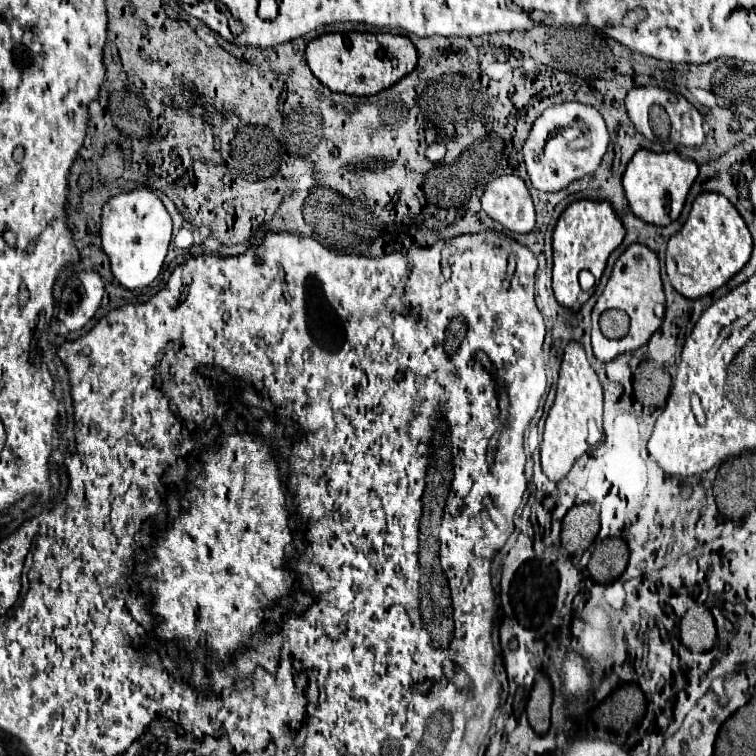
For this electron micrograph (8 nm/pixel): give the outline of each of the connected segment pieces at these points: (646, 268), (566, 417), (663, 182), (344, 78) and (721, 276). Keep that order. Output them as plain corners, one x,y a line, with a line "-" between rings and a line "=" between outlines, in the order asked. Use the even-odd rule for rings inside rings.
634,243
618,257
606,287
604,287
600,299
596,301
594,309
592,309
592,351
594,351
594,355
600,361
606,363
606,361
612,361
614,357
618,357
620,353
626,353
626,351
632,351
632,349
640,349
662,323
654,315
654,305
658,301
664,303
664,291
662,291
658,257
646,245
-
606,309
626,309
626,313
630,315
630,331
622,339
618,339
618,341
612,341
612,339
604,337
600,327
598,327
598,315
602,311
606,311
=
570,341
568,347
564,349
564,357
562,357
562,367
560,367
560,379
558,379
558,389
556,389
556,399
554,399
554,405
550,407
550,413
548,413
548,419
546,419
546,427
544,427
544,441
542,441
542,471
546,473
546,477
554,483
558,483
560,479
566,477
566,473
572,469
574,461
586,453
590,449
590,443
588,443
588,425
600,425
602,438
603,433
603,397
604,389
602,389
602,383
596,375
596,371
590,367
588,359
586,359
586,353
584,353
584,347
578,343
578,341
=
640,149
634,153
632,161
628,163
622,183
626,191
626,199
630,209
640,215
642,221
652,225
668,225
678,219
686,195
698,177
698,165
692,159
682,159
680,153
668,151
668,153
654,153
648,149
-
666,195
670,195
670,203
666,203
=
350,31
324,33
310,41
306,45
306,61
328,89
346,95
374,95
414,71
418,53
414,43
404,35
=
700,193
684,227
668,239
666,273
672,287
688,299
710,295
734,277
752,255
752,237
734,205
720,193

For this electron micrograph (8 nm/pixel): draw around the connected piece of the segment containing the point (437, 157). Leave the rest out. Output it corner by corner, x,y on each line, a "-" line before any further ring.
442,141
432,143
432,145
428,145
428,149
426,149
426,157
428,157
430,161
434,161
434,163
442,161
444,155
446,155
446,145
444,145

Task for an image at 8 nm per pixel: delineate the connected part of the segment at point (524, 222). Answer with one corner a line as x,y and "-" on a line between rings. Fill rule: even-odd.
502,175
490,181
482,195
482,209
502,227
516,233
530,233
536,223
530,191
516,175

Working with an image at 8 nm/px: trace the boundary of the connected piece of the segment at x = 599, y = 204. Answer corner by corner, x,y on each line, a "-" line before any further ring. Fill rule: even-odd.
600,199
600,201
574,201
566,207
566,211
560,215
556,229
554,229
554,295
560,305
568,309
580,309
592,293
586,293
580,289
578,273
580,271
590,271
596,279
602,277
602,271
606,267
608,255
622,243
624,239
624,225
620,217
616,215
614,207
610,201

